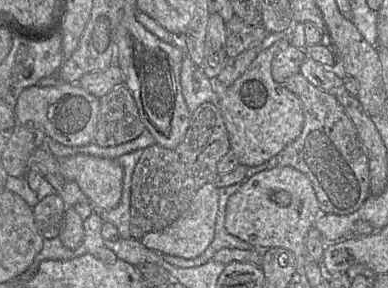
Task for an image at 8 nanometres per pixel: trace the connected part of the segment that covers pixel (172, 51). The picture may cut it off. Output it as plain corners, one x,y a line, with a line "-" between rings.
123,16
117,33
117,65
121,68
125,85
131,91
145,128
153,135
156,144
167,149
176,148
183,140
190,115
181,86
181,64
184,51
159,39
147,30
135,16

